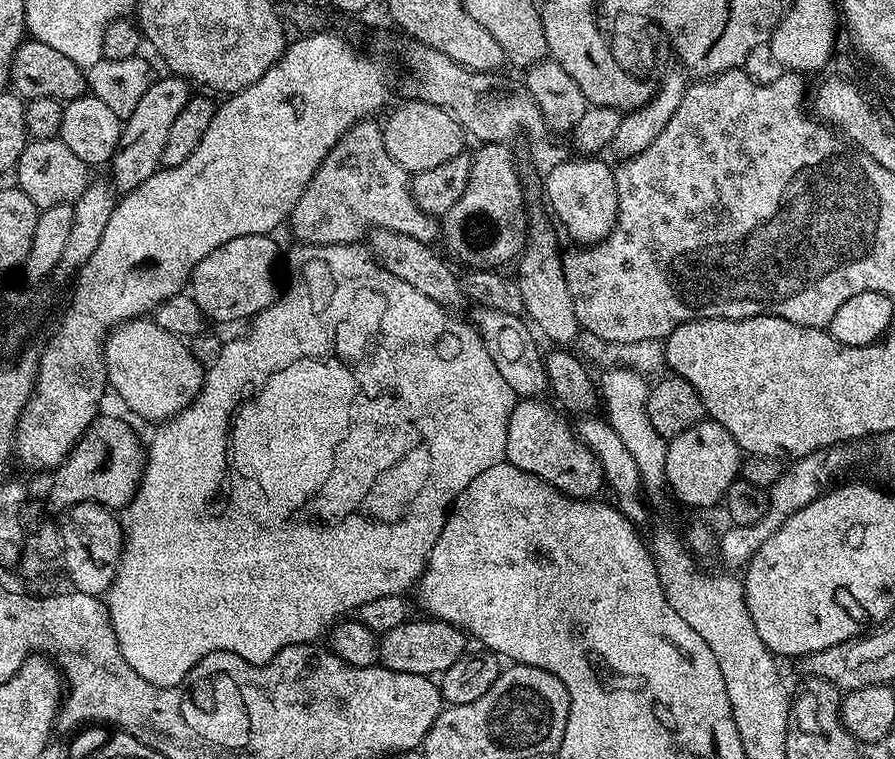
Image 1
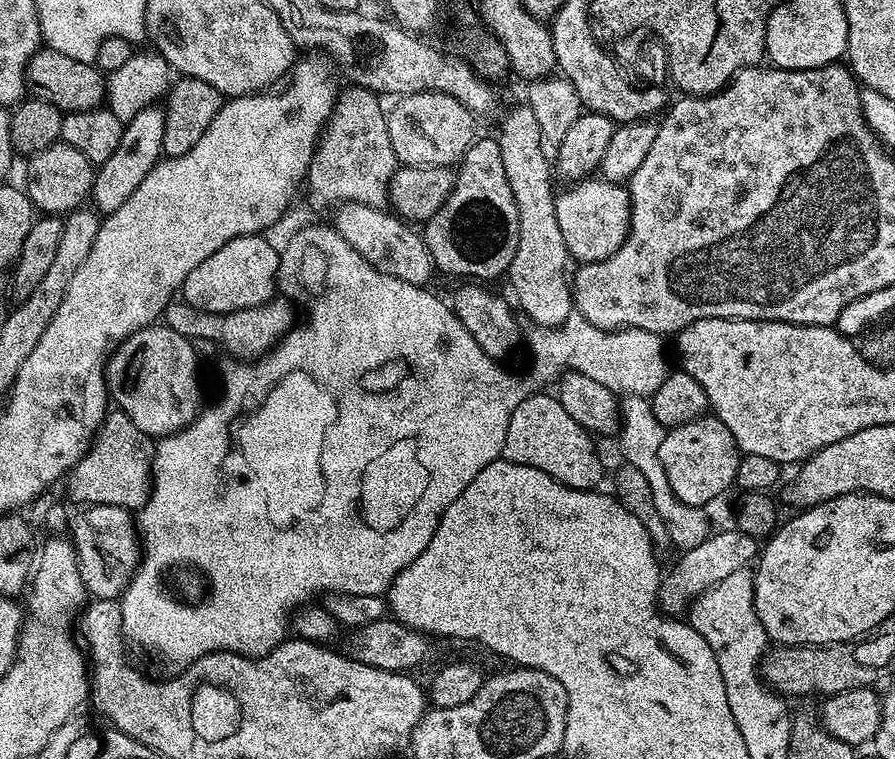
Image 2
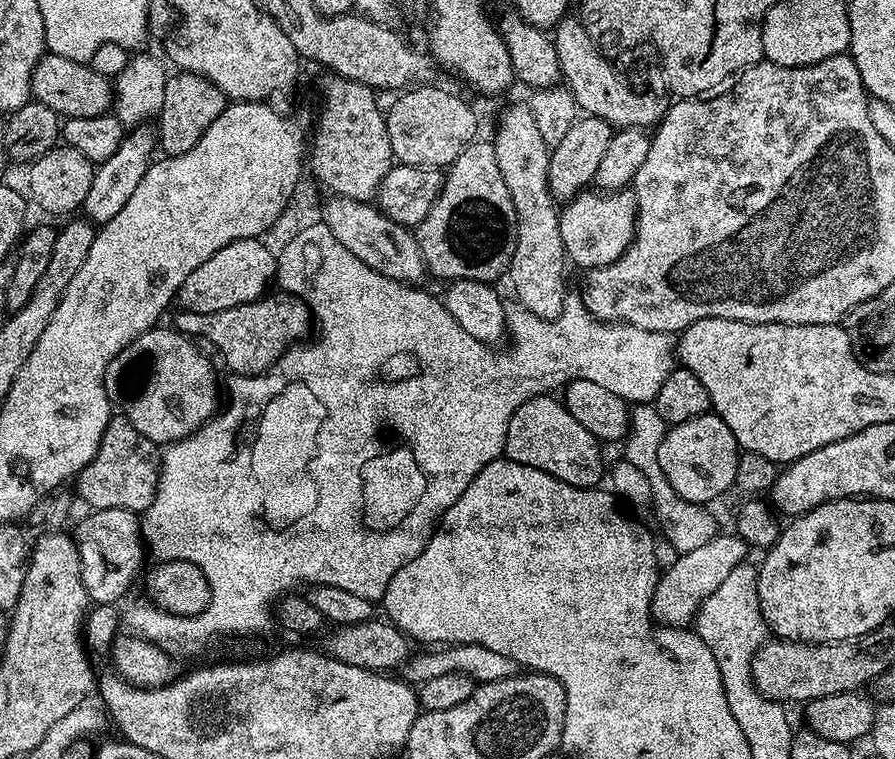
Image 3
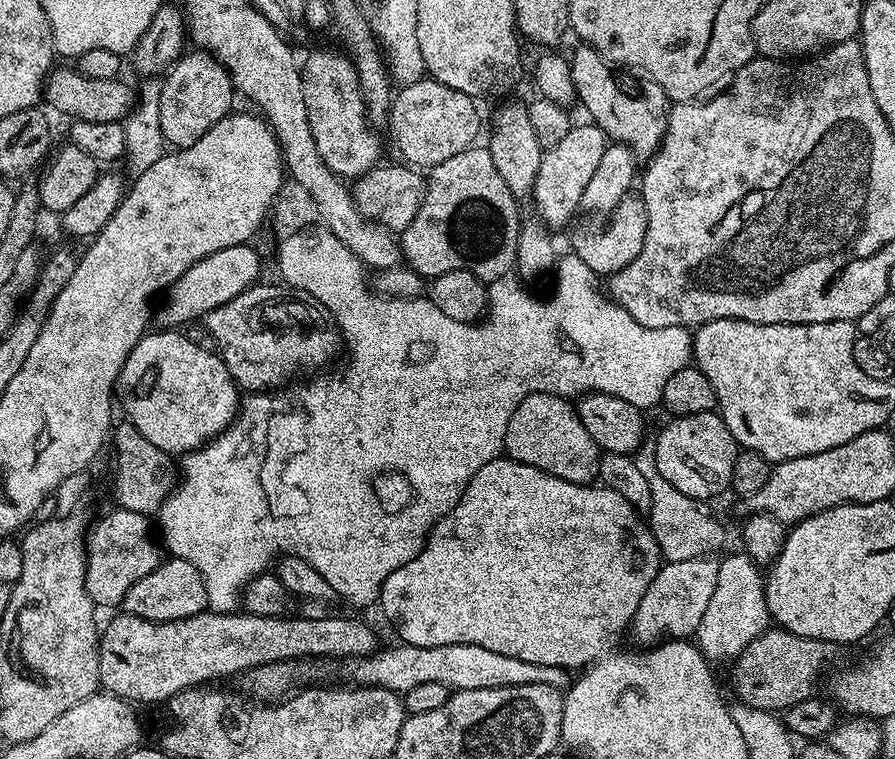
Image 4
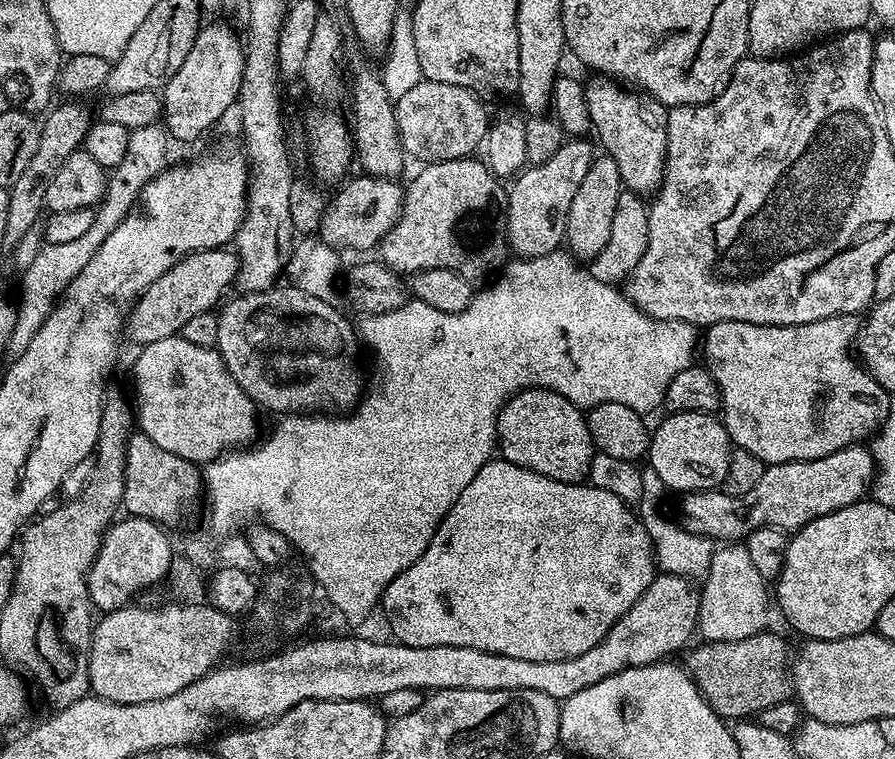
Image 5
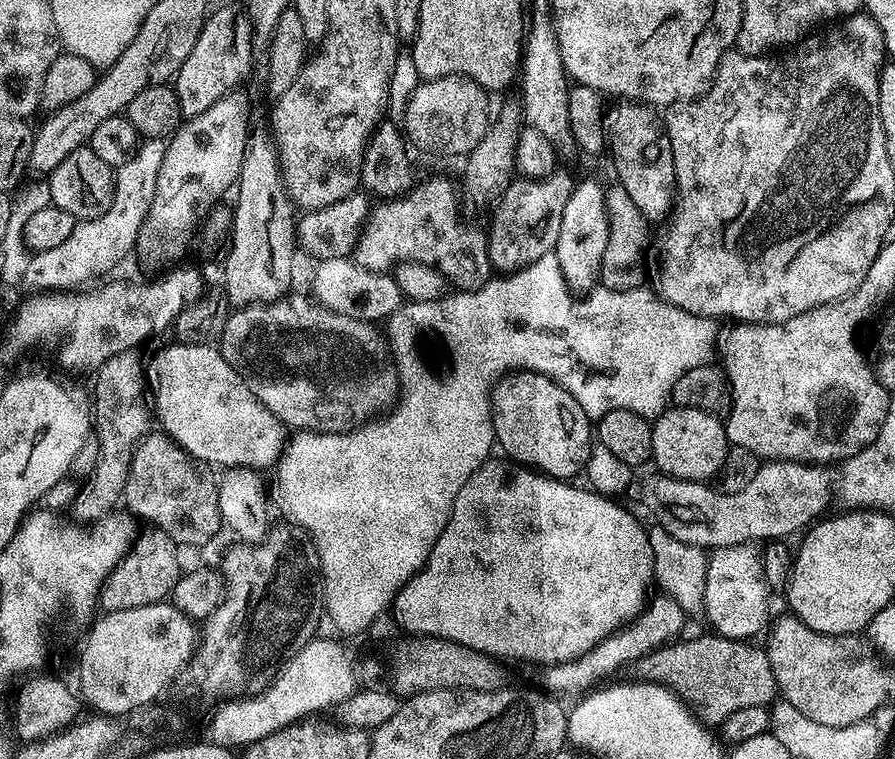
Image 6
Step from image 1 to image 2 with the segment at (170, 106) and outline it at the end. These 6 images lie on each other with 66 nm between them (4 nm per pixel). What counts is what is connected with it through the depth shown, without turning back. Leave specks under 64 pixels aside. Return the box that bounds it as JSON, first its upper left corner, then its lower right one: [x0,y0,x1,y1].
[91,106,164,214]

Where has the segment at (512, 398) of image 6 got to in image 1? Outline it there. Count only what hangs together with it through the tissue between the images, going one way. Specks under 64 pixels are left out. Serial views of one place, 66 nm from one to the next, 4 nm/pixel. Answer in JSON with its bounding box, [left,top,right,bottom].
[504,398,605,500]

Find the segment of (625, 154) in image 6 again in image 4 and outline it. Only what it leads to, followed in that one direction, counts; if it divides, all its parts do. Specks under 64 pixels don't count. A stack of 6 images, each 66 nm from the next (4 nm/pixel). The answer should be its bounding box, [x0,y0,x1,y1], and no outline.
[570,43,670,162]

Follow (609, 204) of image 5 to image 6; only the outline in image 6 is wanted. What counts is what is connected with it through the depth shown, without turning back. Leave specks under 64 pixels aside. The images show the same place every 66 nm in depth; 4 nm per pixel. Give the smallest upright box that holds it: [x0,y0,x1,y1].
[554,180,608,290]

